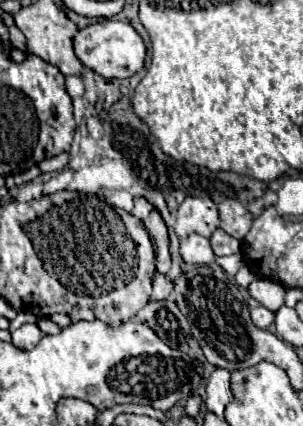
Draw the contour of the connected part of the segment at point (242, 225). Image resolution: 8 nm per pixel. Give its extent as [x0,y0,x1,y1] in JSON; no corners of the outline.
[218,200,252,240]

